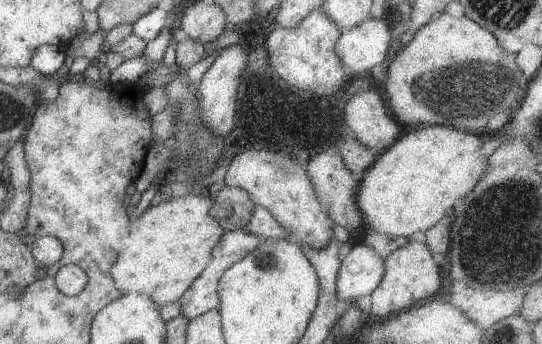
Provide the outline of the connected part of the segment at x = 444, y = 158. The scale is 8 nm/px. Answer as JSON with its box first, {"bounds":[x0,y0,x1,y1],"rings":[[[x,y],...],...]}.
{"bounds":[357,126,489,239],"rings":[[[423,126],[423,128],[413,128],[413,131],[407,132],[407,134],[404,133],[401,138],[398,138],[395,141],[393,146],[390,146],[387,150],[384,150],[377,155],[375,162],[365,171],[363,178],[359,181],[357,206],[359,206],[359,210],[361,210],[365,228],[373,228],[375,232],[387,234],[387,236],[397,236],[409,239],[417,232],[425,233],[430,228],[433,228],[439,220],[445,218],[448,214],[453,214],[455,210],[459,209],[459,204],[462,202],[464,196],[467,196],[467,194],[475,188],[475,184],[477,184],[477,182],[487,174],[487,170],[489,170],[488,159],[485,155],[481,154],[481,148],[486,137],[487,134],[462,131],[461,129],[453,128],[451,126]]]}

